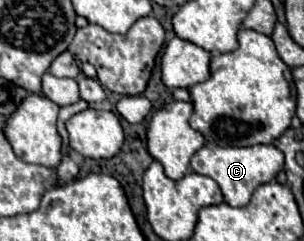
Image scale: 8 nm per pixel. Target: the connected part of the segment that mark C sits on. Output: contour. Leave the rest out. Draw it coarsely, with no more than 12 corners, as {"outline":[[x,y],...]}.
{"outline":[[273,145],[201,147],[191,169],[211,177],[227,205],[283,169]]}

